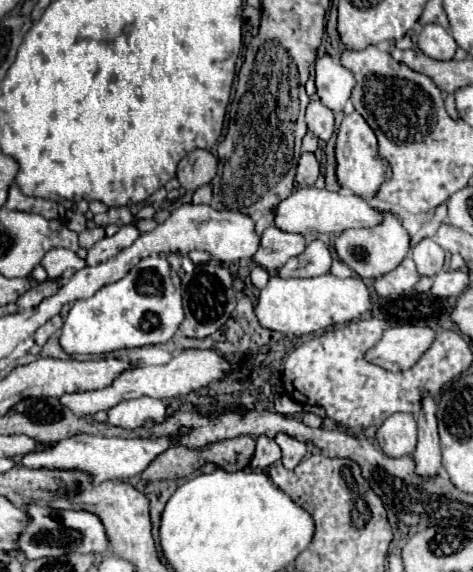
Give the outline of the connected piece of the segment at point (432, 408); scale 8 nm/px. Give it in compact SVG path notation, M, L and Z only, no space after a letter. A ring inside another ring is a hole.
M428 392L420 396L420 412L416 416L418 422L418 446L414 450L416 474L420 476L436 476L442 468L440 462L440 438L436 430L436 402Z

